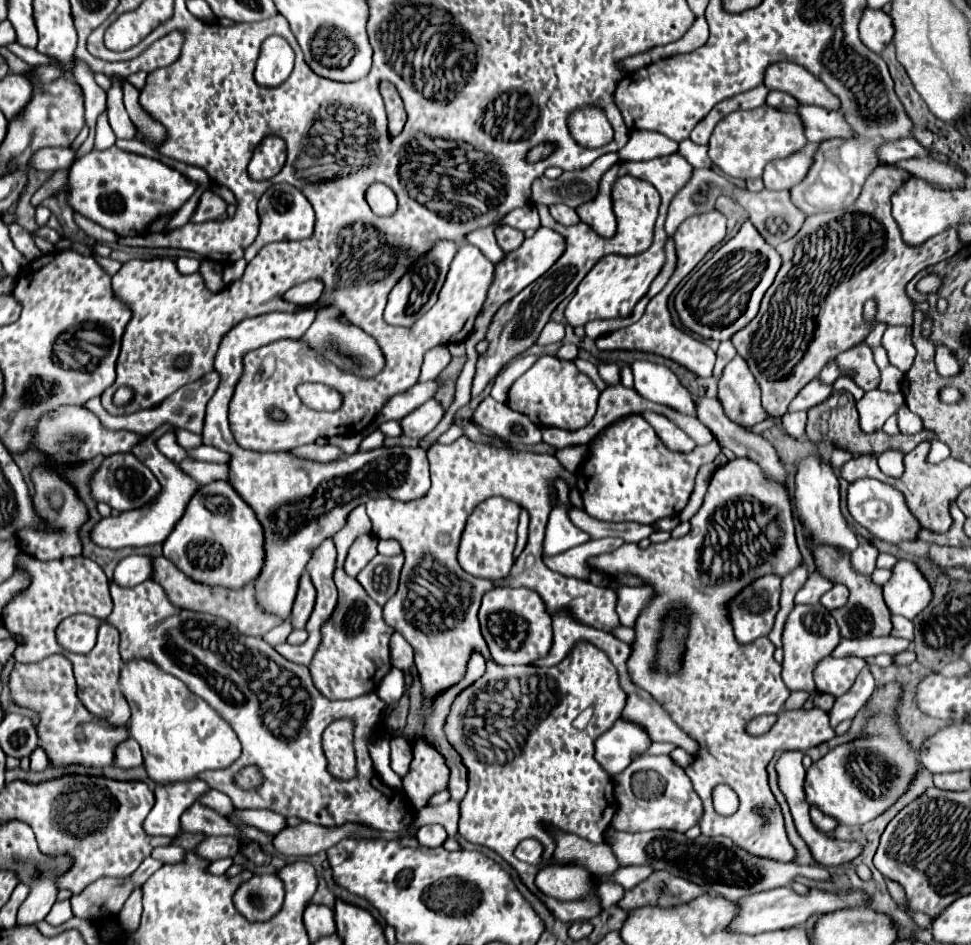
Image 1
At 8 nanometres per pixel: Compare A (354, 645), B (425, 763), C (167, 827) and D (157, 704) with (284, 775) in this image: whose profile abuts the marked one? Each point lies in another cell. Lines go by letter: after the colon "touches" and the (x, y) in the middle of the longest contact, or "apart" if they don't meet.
A: touches (329, 698)
B: touches (407, 800)
C: touches (205, 781)
D: touches (205, 701)

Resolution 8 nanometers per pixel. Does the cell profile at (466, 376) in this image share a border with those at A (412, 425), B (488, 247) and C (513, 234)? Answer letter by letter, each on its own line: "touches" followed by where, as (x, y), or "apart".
A: touches (435, 427)
B: touches (500, 259)
C: touches (516, 248)

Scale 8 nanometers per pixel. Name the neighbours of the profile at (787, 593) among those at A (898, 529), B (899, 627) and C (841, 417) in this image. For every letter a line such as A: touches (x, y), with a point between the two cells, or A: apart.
A: apart
B: apart
C: apart

